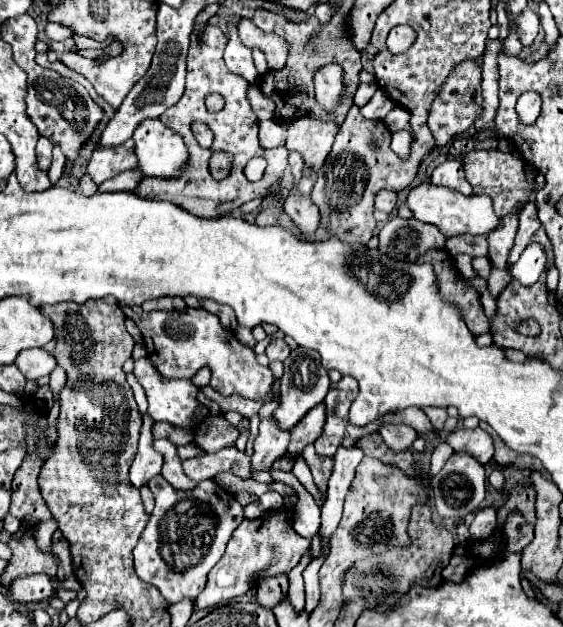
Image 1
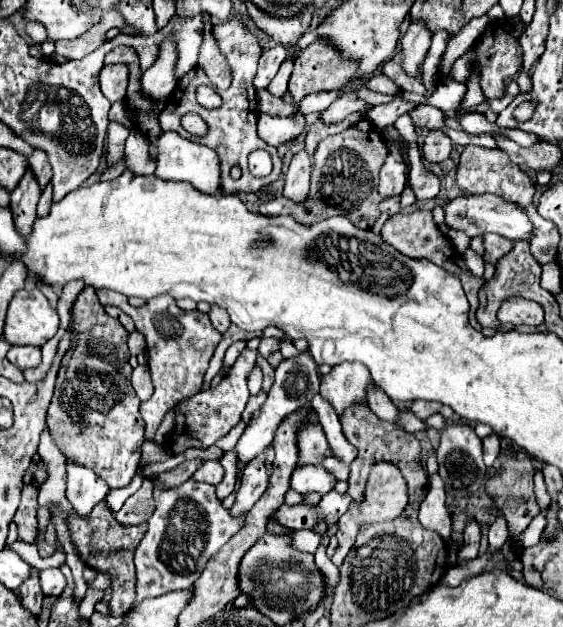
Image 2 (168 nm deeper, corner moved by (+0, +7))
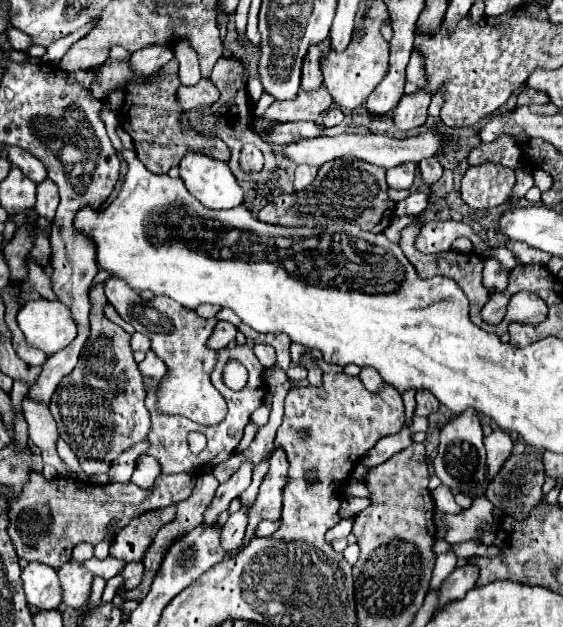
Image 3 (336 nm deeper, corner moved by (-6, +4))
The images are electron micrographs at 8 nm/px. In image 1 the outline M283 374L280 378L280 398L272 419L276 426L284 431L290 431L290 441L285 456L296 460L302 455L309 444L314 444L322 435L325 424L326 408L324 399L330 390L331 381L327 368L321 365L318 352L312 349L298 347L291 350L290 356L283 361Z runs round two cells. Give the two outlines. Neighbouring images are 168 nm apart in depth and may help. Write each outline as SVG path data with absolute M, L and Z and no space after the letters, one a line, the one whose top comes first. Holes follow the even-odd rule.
M299 346L297 349L291 350L290 356L283 361L283 364L284 375L280 378L279 405L276 411L273 411L272 419L279 429L290 431L308 411L323 403L330 390L331 381L327 368L321 365L321 359L316 350Z
M323 403L316 405L290 430L290 441L285 456L296 460L309 444L314 444L322 435L326 408Z

